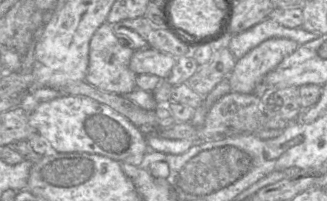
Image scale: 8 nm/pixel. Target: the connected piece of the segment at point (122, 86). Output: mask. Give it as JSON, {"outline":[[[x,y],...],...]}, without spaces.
{"outline":[[[109,23],[102,24],[90,41],[85,81],[106,92],[126,95],[134,91],[137,74],[130,67],[134,51],[121,43]]]}

